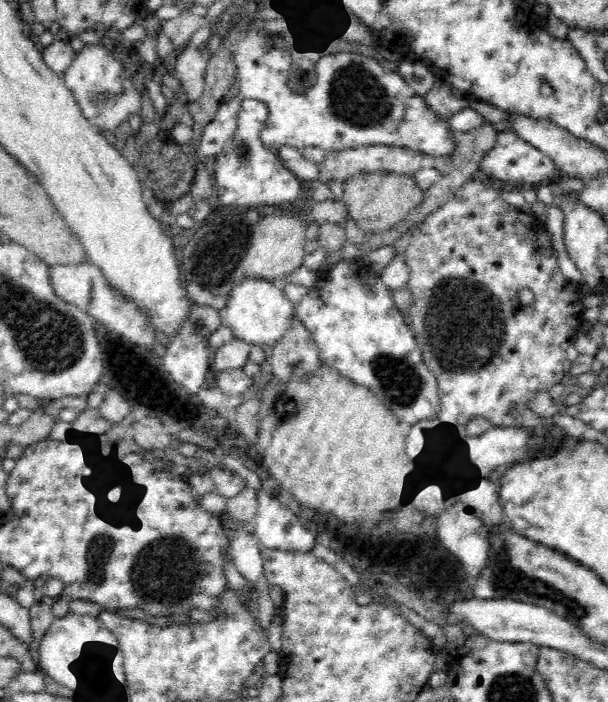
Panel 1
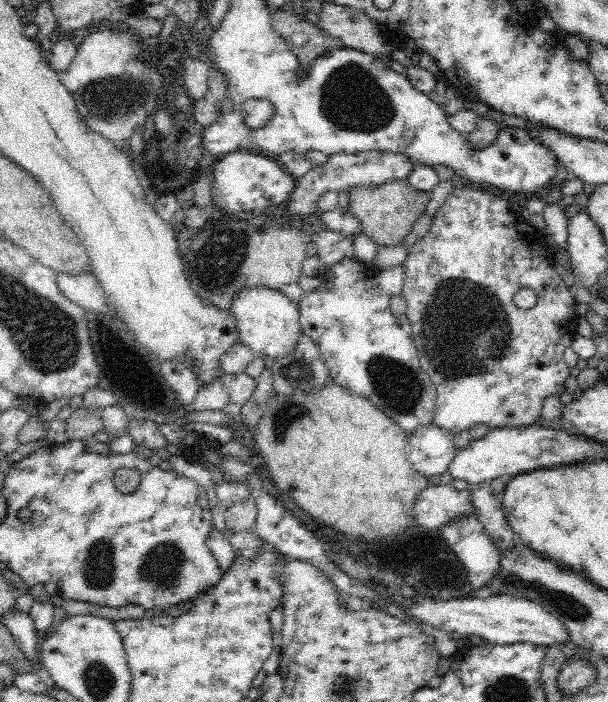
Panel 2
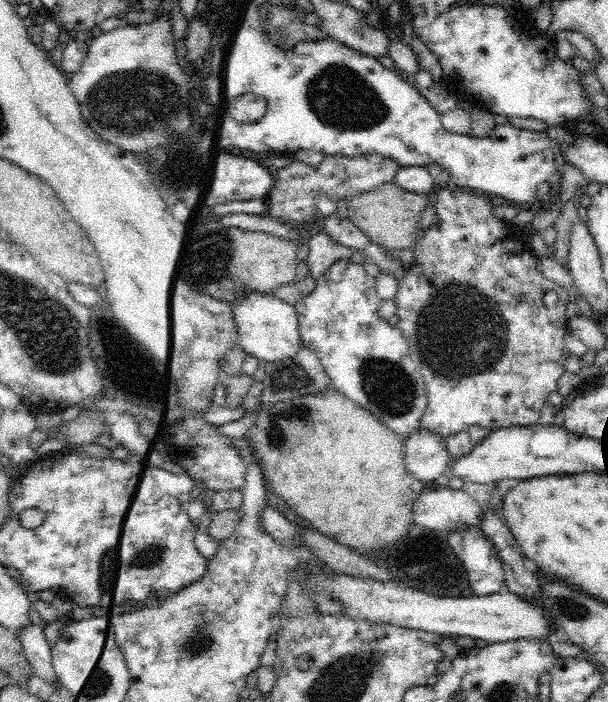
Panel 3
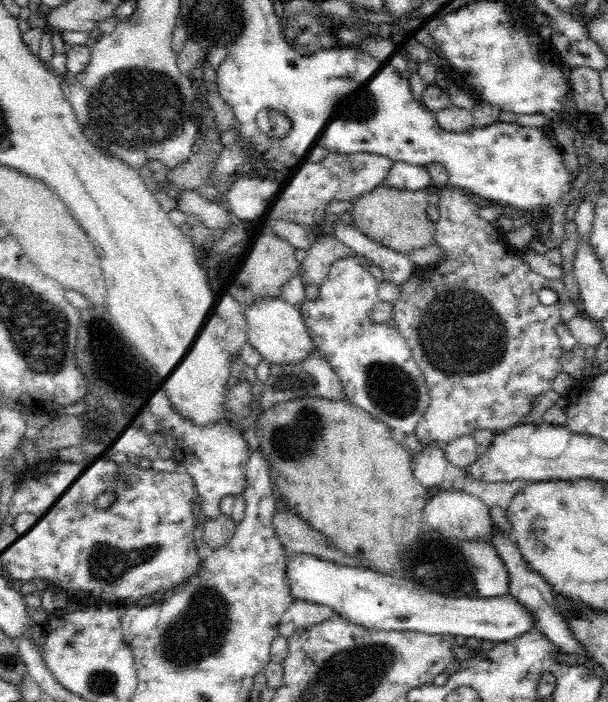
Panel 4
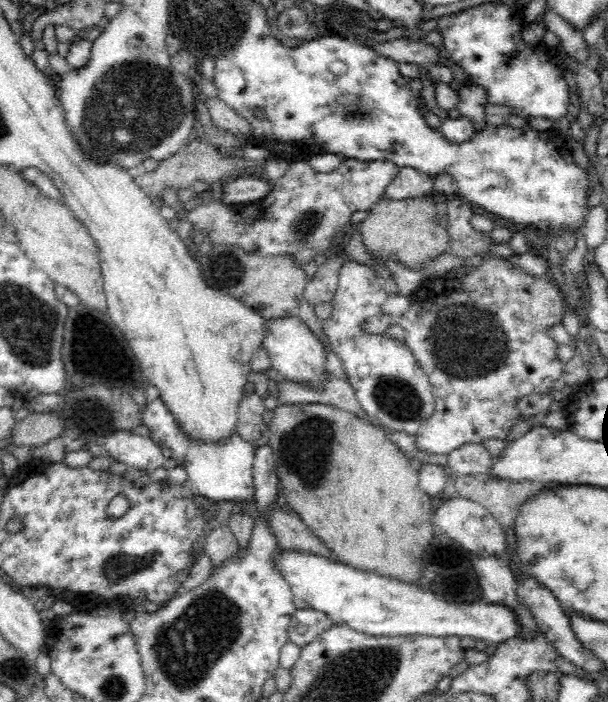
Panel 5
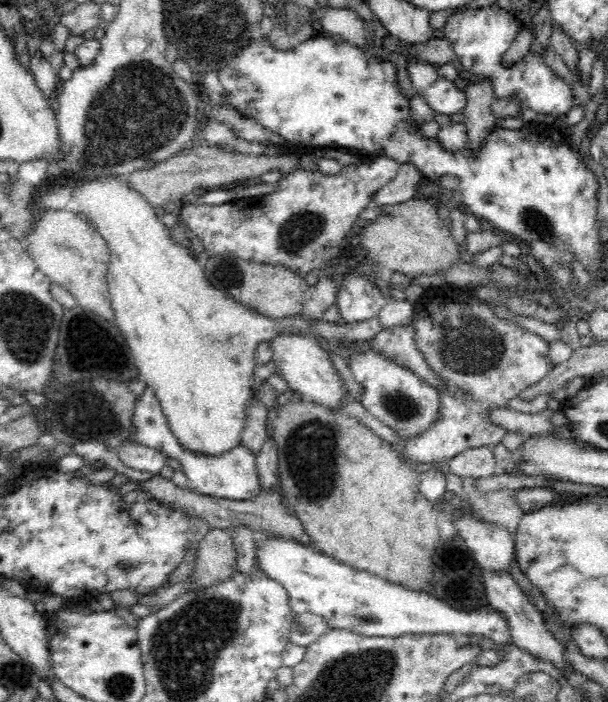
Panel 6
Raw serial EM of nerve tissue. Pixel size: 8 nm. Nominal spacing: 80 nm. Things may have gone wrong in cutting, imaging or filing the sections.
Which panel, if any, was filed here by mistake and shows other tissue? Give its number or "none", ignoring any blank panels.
none

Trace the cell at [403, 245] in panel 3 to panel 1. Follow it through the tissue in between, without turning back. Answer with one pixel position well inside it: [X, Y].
[377, 203]

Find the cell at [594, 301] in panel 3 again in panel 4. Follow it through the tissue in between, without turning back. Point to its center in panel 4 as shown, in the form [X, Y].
[597, 292]

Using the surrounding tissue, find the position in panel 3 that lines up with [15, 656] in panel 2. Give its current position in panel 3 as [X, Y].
[20, 658]

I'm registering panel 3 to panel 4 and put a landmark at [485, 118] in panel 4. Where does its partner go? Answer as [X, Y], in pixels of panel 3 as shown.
[485, 121]

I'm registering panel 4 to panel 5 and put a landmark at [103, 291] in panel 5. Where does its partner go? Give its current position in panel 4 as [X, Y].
[110, 297]

